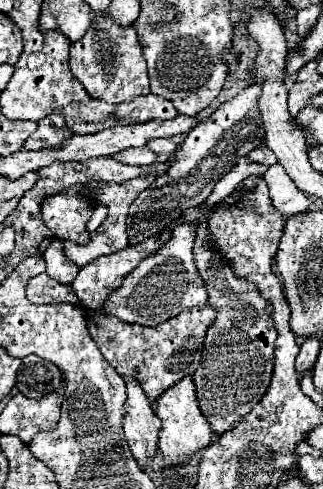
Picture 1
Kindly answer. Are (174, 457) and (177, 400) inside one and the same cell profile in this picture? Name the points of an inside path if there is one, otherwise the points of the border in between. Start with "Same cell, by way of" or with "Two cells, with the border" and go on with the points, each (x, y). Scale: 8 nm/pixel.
Same cell, by way of (177, 428)

